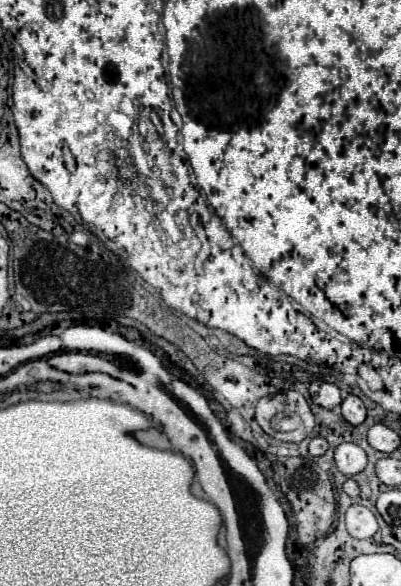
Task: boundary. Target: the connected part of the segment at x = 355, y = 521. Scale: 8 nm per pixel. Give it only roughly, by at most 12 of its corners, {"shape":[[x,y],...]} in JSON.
{"shape":[[363,505],[345,513],[347,531],[369,539],[379,529],[375,515]]}

